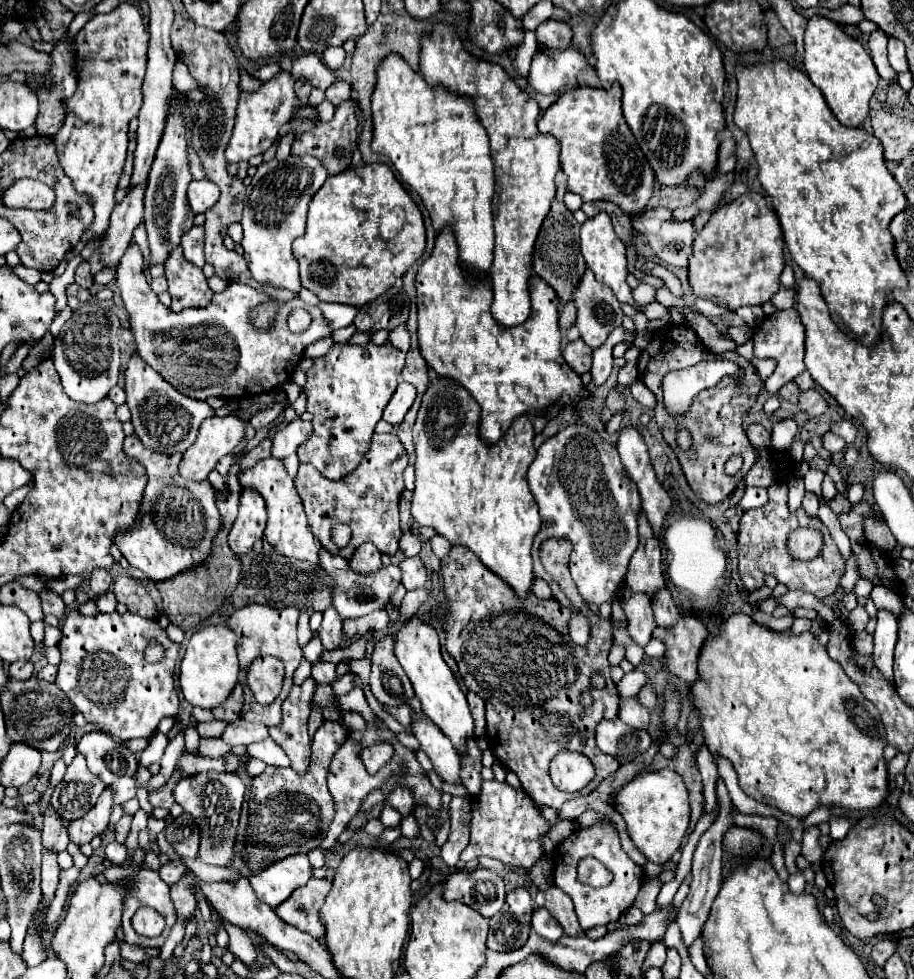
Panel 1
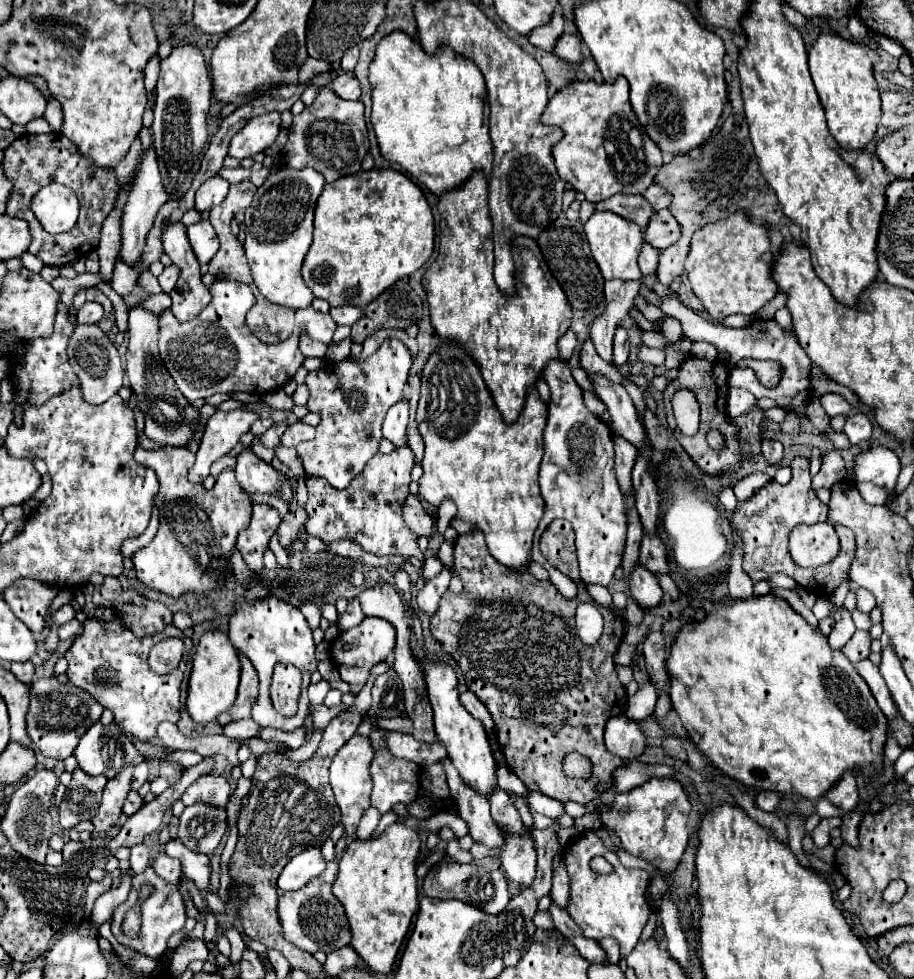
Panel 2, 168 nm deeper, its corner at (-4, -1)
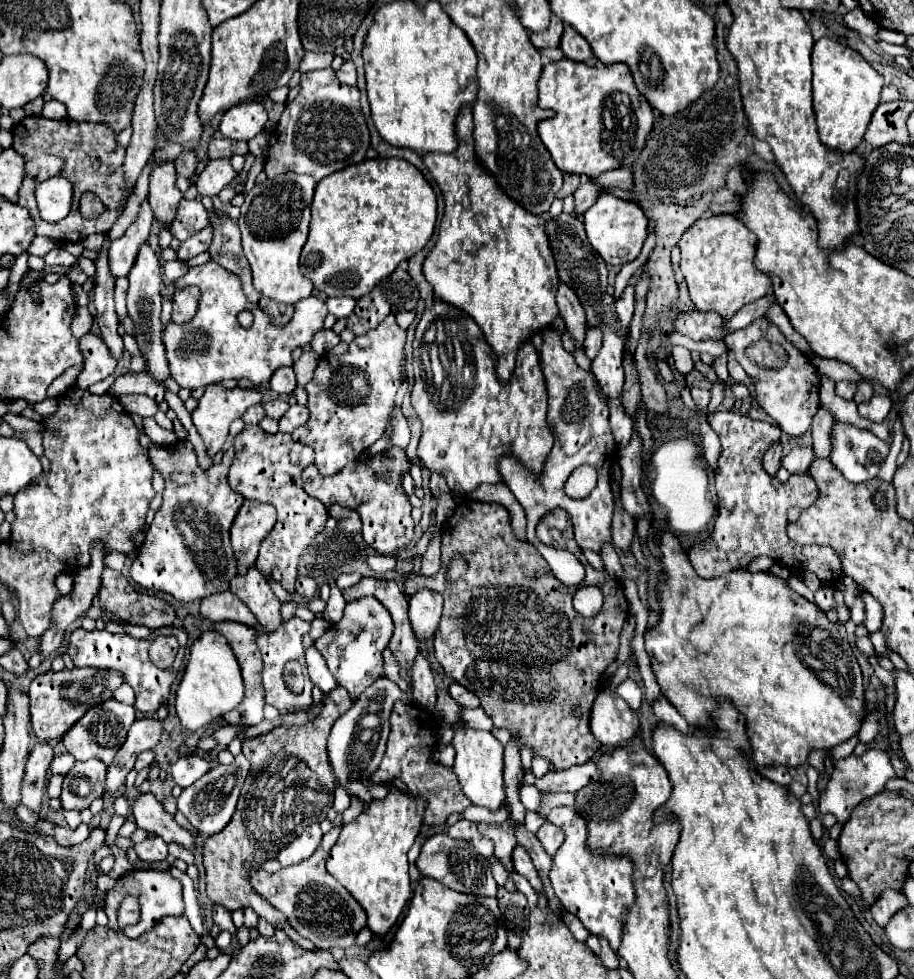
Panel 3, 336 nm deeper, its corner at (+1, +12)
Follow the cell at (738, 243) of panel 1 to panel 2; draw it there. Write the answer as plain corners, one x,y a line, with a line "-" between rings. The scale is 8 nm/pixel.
732,213
732,217
704,225
694,233
684,269
702,307
714,321
722,321
734,313
754,315
778,293
770,277
772,261
774,255
766,229
752,225
744,213

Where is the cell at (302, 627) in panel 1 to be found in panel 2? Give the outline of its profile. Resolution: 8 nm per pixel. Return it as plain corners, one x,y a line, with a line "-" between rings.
302,603
298,609
304,613
304,617
308,619
310,627
316,629
318,623
320,623
320,619
322,619
322,611
320,611
320,607
318,607
318,605
312,605
312,603

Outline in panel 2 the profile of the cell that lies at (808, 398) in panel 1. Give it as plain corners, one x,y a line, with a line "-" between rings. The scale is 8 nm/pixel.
826,393
826,395
820,397
820,401
822,401
822,407
826,409
826,413
830,417
834,417
834,415
846,415
846,413
852,411
850,403
844,397
836,395
836,393

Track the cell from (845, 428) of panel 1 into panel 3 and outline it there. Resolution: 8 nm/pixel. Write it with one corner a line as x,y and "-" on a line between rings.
873,396
871,400
861,402
857,406
857,410
863,418
873,420
873,422
881,422
881,420
885,420
885,416
891,410
891,400
887,396

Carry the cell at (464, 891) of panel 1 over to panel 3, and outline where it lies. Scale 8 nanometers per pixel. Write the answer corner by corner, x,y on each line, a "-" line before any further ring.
445,832
431,836
417,858
417,868
421,876
433,878
441,882
447,888
453,888
463,894
475,894
475,896
497,896
497,882
493,880
491,874
491,864
487,862
485,856
477,854
475,848
469,842
463,840
453,840

